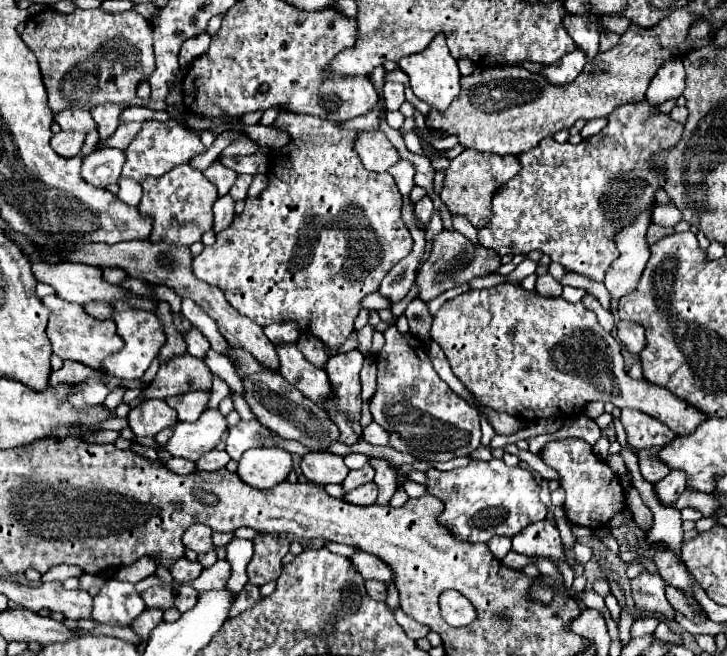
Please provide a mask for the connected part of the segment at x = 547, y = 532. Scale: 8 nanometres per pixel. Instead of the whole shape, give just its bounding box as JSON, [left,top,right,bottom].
[513,522,565,560]

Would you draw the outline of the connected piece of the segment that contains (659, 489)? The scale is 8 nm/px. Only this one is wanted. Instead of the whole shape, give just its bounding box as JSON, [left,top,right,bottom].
[655,470,685,506]

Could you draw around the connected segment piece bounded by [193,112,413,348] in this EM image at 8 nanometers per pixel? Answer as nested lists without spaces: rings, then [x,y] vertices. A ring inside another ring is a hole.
[[[281,112],[273,126],[277,130],[283,130],[287,132],[291,138],[289,142],[279,148],[279,150],[271,150],[269,154],[281,154],[281,156],[269,156],[269,170],[267,170],[267,178],[269,178],[269,186],[257,196],[257,198],[249,198],[245,200],[245,210],[241,214],[235,214],[233,216],[233,222],[217,232],[217,240],[215,244],[211,246],[205,246],[203,252],[199,256],[195,256],[193,260],[193,272],[199,280],[207,282],[207,284],[213,284],[213,286],[219,286],[227,298],[227,302],[237,310],[241,312],[243,316],[247,316],[249,320],[257,322],[259,326],[269,326],[273,322],[295,322],[299,326],[301,332],[309,332],[313,336],[317,336],[319,340],[323,340],[323,344],[327,348],[335,348],[335,346],[341,346],[349,334],[353,332],[353,322],[361,310],[361,300],[371,294],[371,292],[377,292],[379,290],[379,284],[381,280],[387,276],[387,272],[401,260],[405,258],[411,248],[413,248],[413,238],[409,234],[409,230],[405,228],[403,220],[401,220],[401,204],[403,204],[403,198],[395,186],[395,180],[389,172],[383,172],[383,174],[377,174],[377,172],[369,172],[365,170],[365,166],[361,164],[357,152],[355,152],[355,140],[359,136],[357,130],[345,130],[341,128],[339,122],[331,122],[331,120],[323,120],[323,118],[317,118],[317,116],[301,116],[301,114],[293,114],[293,112]]]

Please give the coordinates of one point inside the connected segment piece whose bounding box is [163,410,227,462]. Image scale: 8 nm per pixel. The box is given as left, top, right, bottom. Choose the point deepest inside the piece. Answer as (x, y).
(190, 440)

